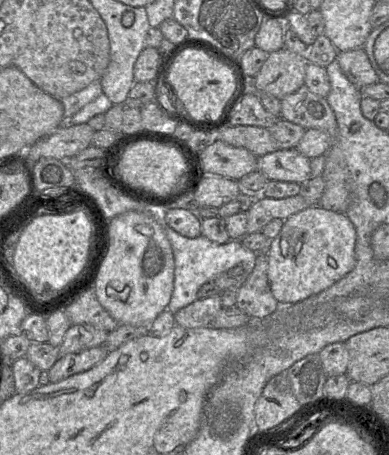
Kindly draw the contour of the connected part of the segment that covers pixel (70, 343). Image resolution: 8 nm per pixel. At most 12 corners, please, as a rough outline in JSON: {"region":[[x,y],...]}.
{"region":[[71,324],[58,347],[62,356],[103,345],[108,333]]}

